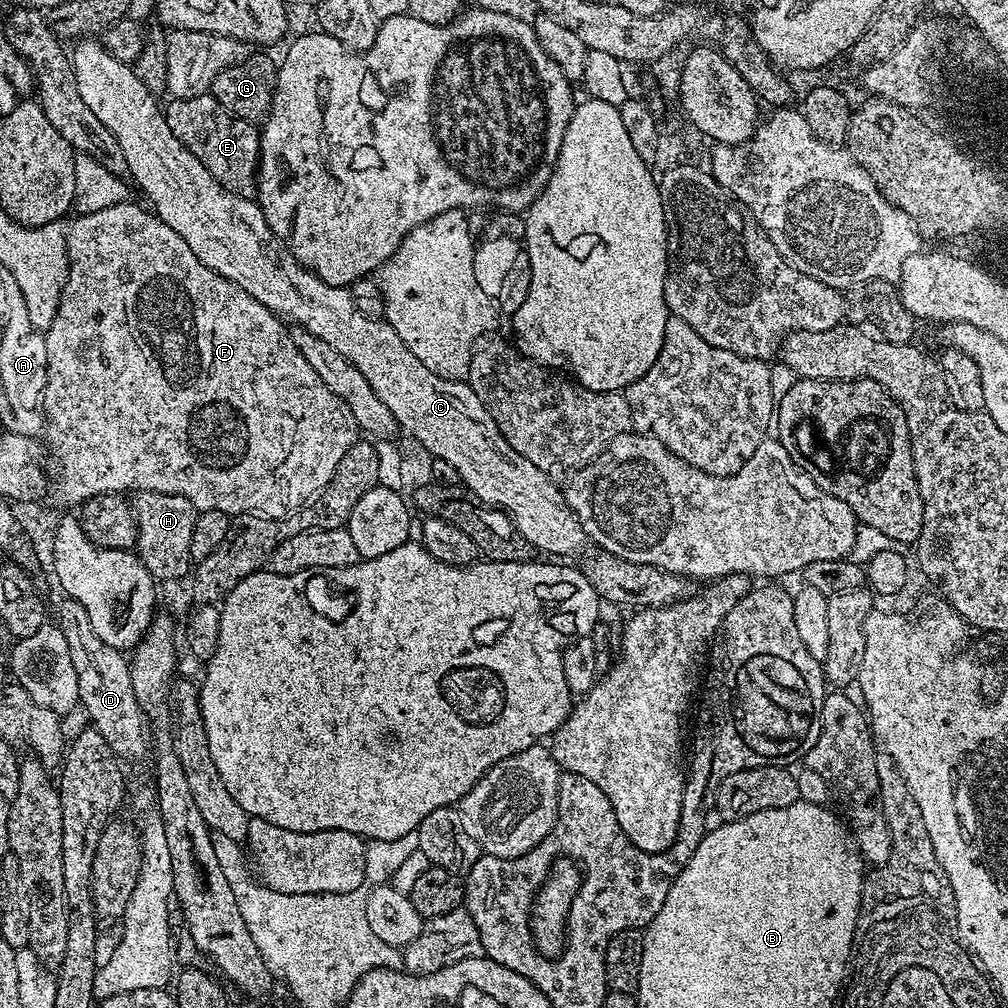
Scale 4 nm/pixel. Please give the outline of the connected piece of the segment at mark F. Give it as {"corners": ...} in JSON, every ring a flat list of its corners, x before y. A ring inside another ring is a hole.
{"corners":[[132,203,106,206,106,210,77,215,77,220,66,228,68,277,58,314,54,314,54,322,44,332,48,355,48,381,42,401,47,417,46,444,51,455,53,452,61,464,61,468,54,472,56,500,68,507,65,509,72,510,98,494,124,494,127,488,132,488,141,492,181,496,196,507,197,513,222,510,229,518,259,514,270,520,283,521,291,512,298,511,311,496,312,499,319,497,330,478,334,478,334,470,338,462,342,462,342,454,346,454,346,450,350,450,358,439,354,414,350,414,350,406,346,406,346,402,342,402,342,398,338,398,338,394,334,394,330,386,314,374,310,362,306,362,298,346,294,346,292,333,281,317,262,306,258,298,250,298,250,294,234,286,234,282,222,278,222,274,210,270,210,266,202,263,194,250,190,250,190,246,186,246,186,242,182,242,182,238,178,238,178,234,174,234,174,230,170,230,170,226,166,226,155,212]]}

